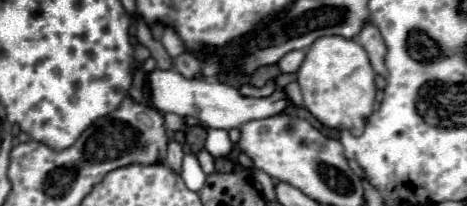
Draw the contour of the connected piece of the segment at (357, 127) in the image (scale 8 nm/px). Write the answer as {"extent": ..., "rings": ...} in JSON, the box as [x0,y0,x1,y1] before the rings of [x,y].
{"extent":[298,37,376,135],"rings":[[[320,37],[310,45],[302,67],[298,69],[298,85],[302,91],[304,107],[326,127],[346,129],[352,135],[362,135],[368,117],[374,111],[376,83],[374,69],[368,53],[354,39]]]}

